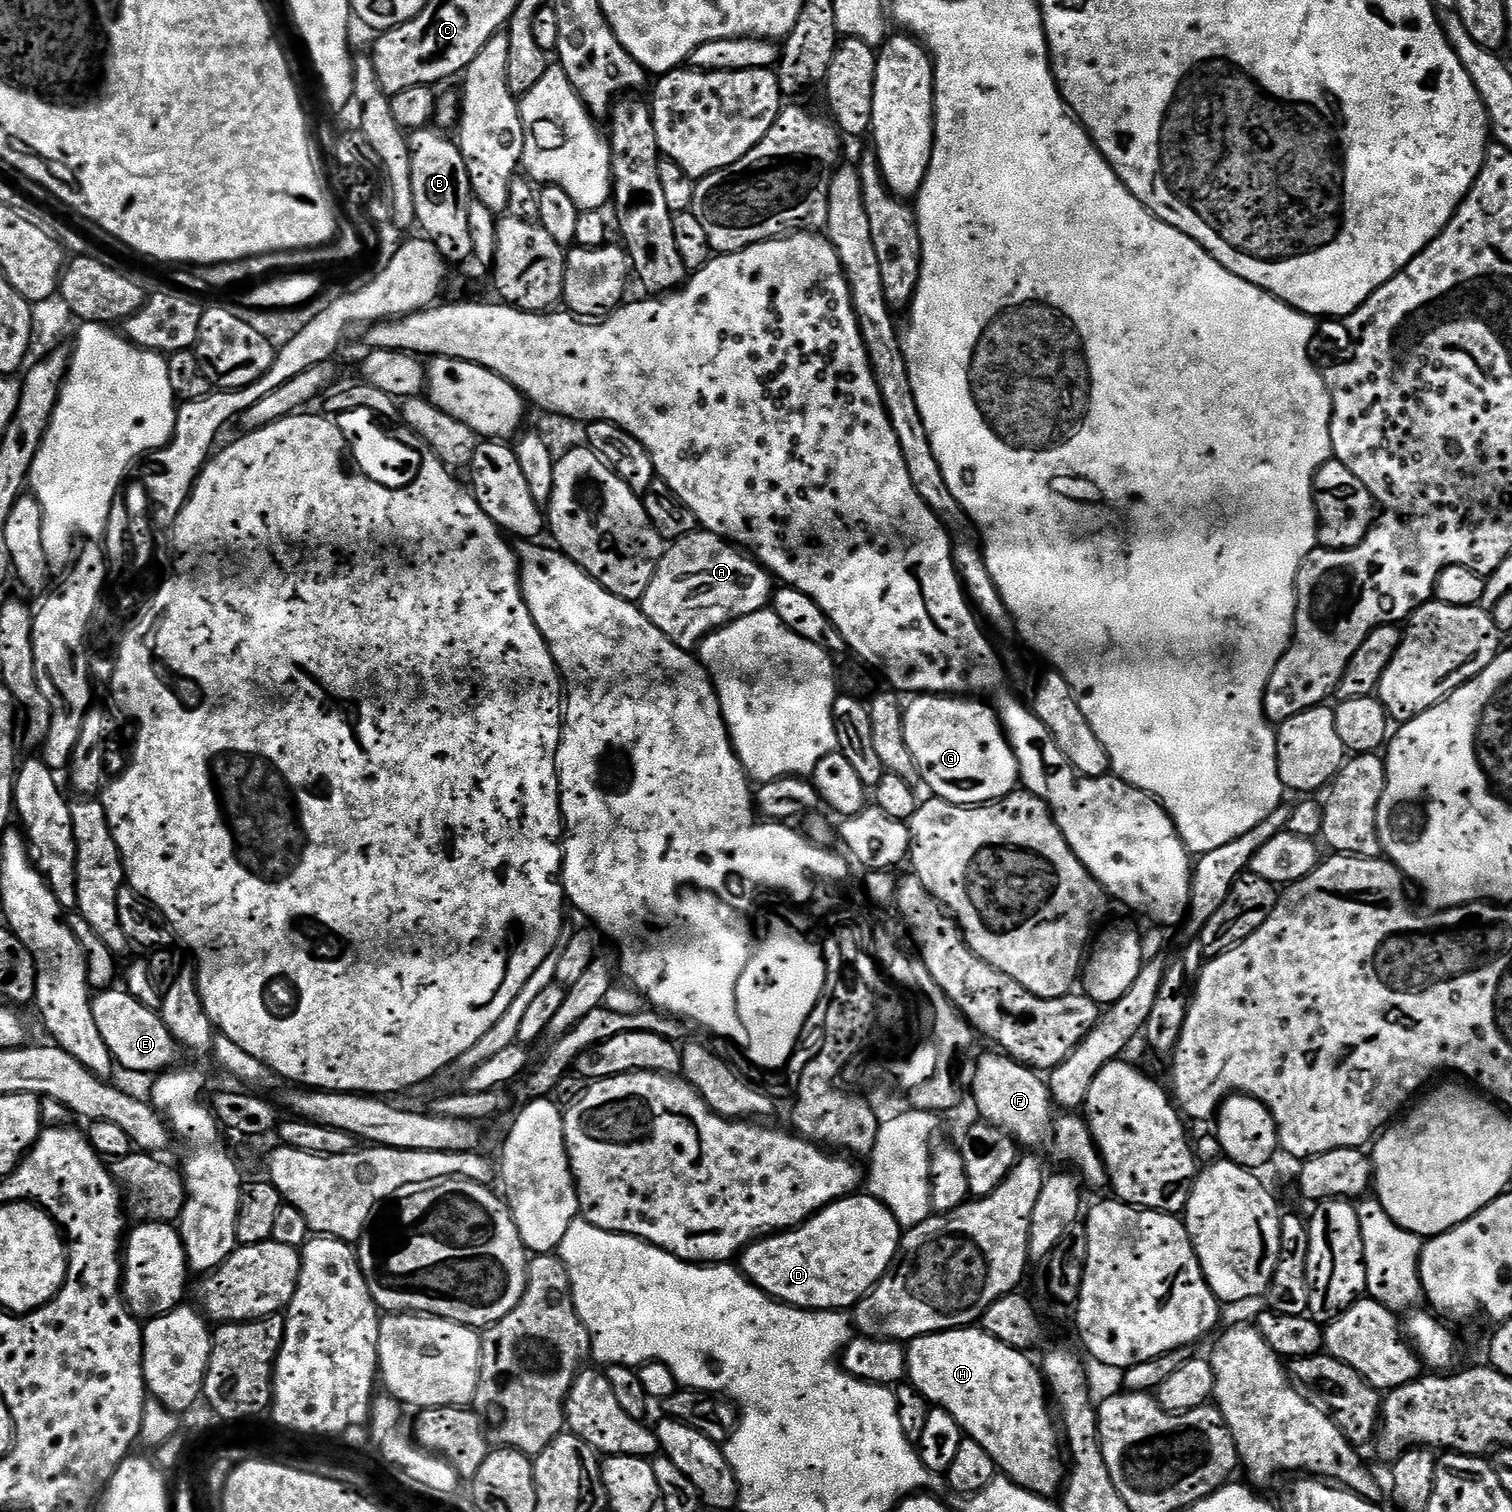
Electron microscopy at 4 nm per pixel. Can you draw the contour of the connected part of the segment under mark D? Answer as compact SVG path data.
M853 1194L828 1204L797 1228L753 1240L738 1260L744 1275L782 1304L793 1304L796 1308L815 1308L817 1312L855 1309L861 1298L868 1295L882 1277L889 1275L902 1239L901 1226L891 1209L870 1194L860 1195Z

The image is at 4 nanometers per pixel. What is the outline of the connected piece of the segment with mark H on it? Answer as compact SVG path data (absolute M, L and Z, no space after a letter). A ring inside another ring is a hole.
M980 1326L951 1328L920 1336L907 1345L906 1351L906 1376L910 1383L928 1399L929 1405L945 1408L960 1423L967 1439L979 1442L990 1450L990 1458L994 1458L997 1469L1003 1475L1031 1492L1039 1492L1041 1496L1052 1498L1055 1492L1057 1495L1061 1491L1066 1480L1066 1464L1060 1461L1062 1448L1056 1443L1061 1443L1062 1436L1050 1407L1050 1389L1043 1371L1037 1361L1035 1364L1028 1357L1027 1351L1006 1346Z

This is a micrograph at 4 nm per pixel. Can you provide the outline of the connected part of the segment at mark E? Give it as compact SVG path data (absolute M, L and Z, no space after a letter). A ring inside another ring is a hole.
M104 990L92 1001L94 1022L102 1033L102 1042L110 1050L113 1061L128 1072L152 1072L160 1074L171 1069L176 1060L178 1041L164 1025L164 1018L155 1008L147 1008L127 990Z

